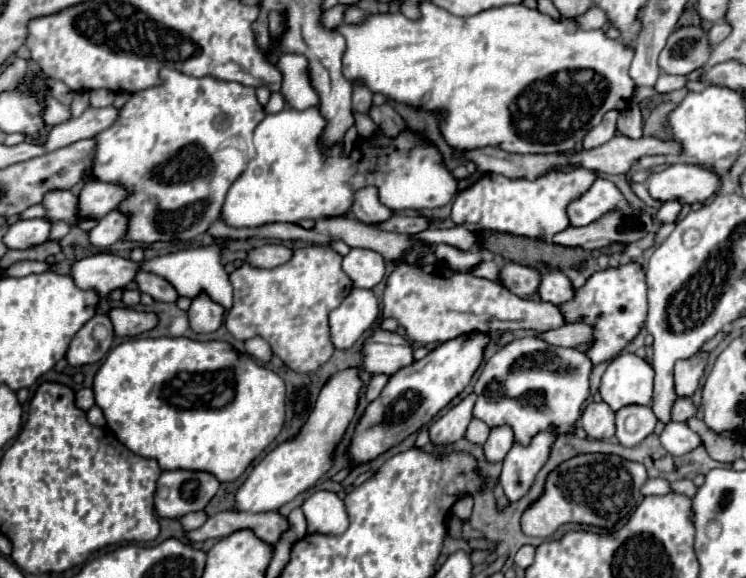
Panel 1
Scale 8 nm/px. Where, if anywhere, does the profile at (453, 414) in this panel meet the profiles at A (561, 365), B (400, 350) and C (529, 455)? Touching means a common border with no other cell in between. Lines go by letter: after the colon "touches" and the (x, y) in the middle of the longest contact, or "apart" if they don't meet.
A: touches (474, 404)
B: apart
C: apart

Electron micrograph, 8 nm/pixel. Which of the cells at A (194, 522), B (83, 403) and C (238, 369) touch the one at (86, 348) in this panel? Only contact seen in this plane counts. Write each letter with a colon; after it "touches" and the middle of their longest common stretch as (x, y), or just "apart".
A: apart
B: apart
C: touches (108, 352)

